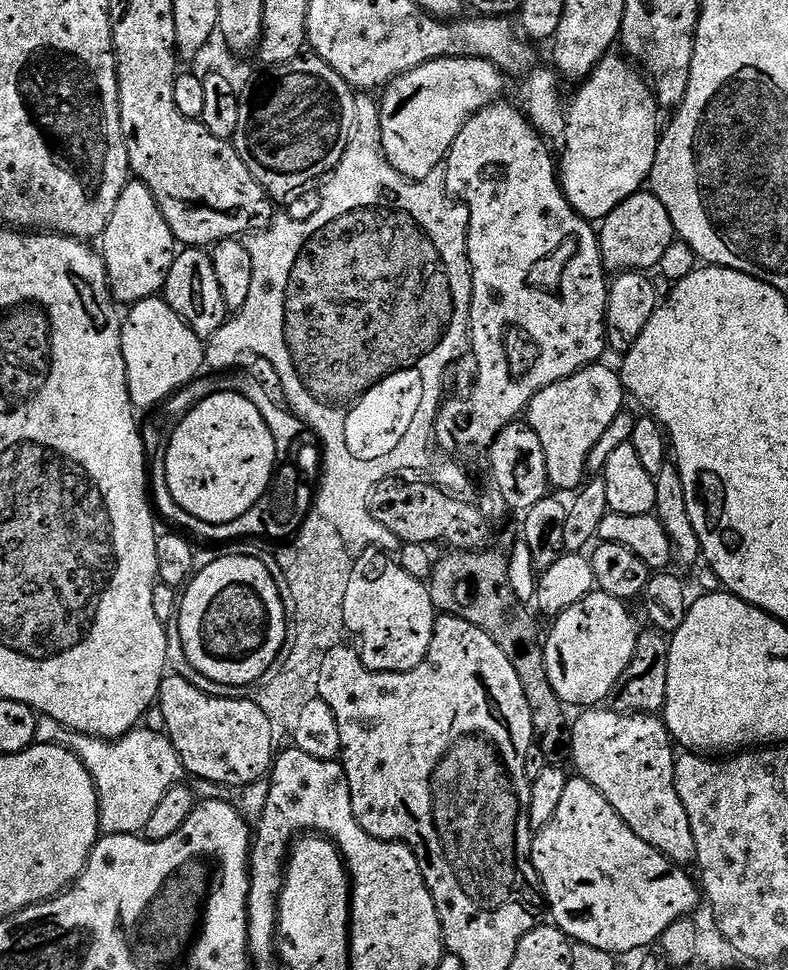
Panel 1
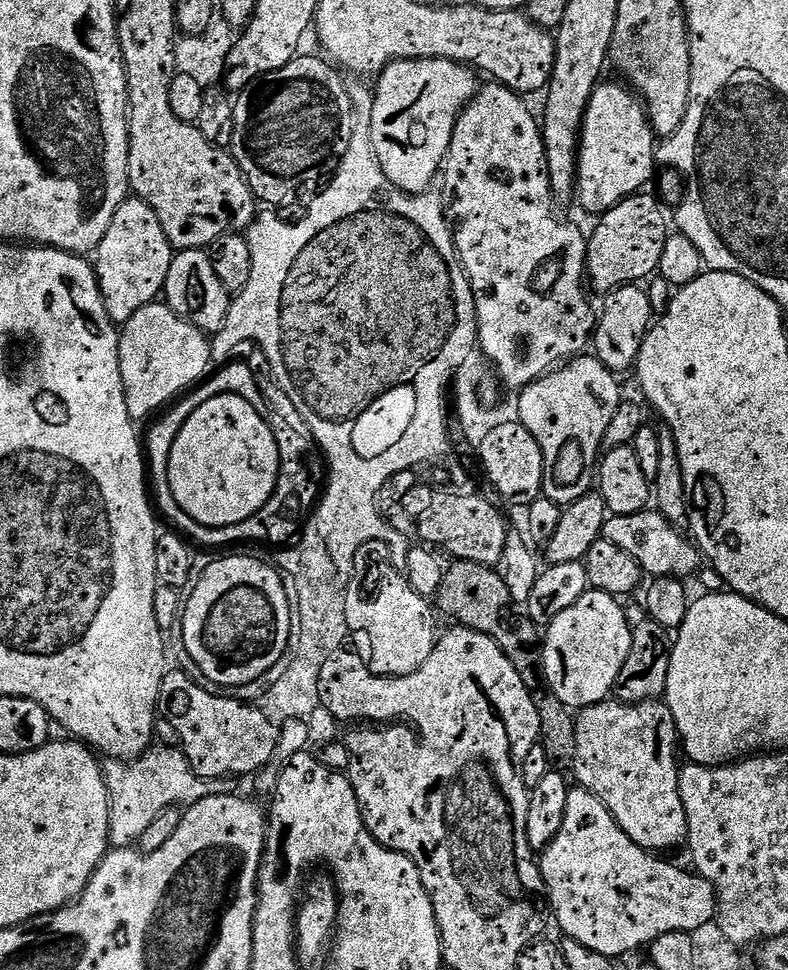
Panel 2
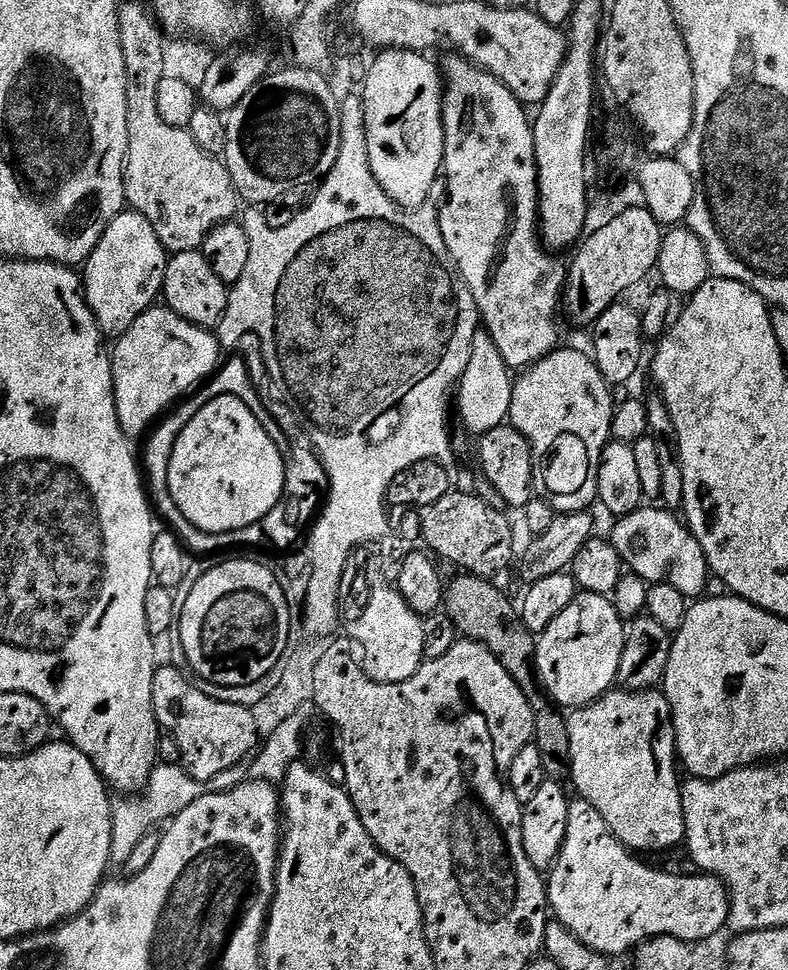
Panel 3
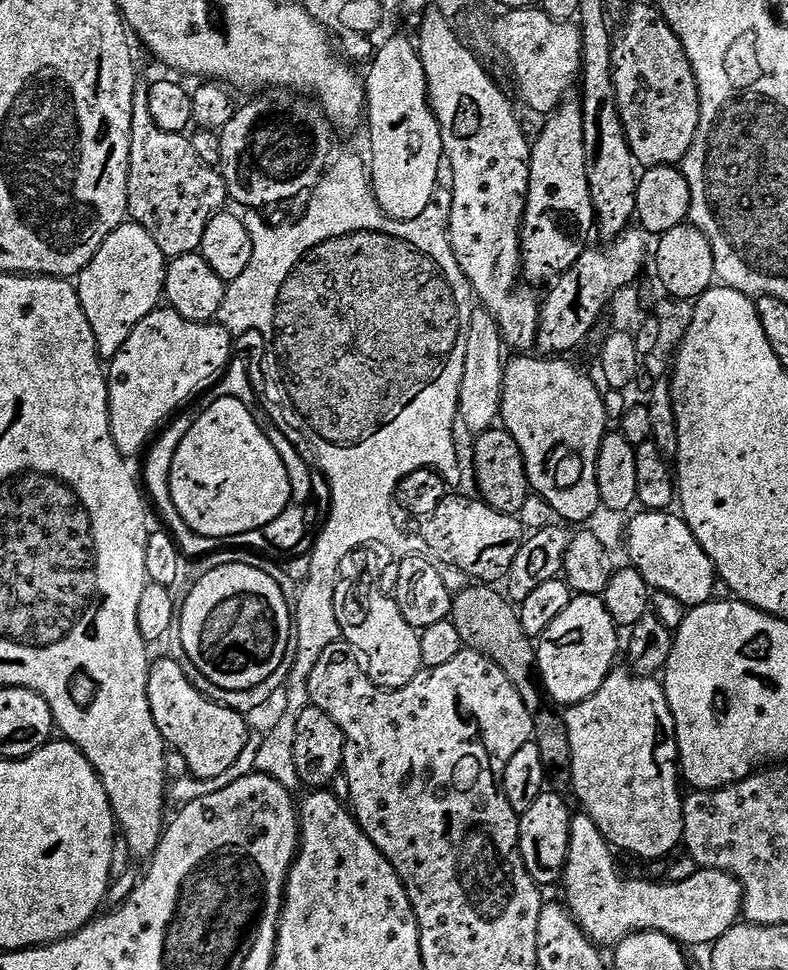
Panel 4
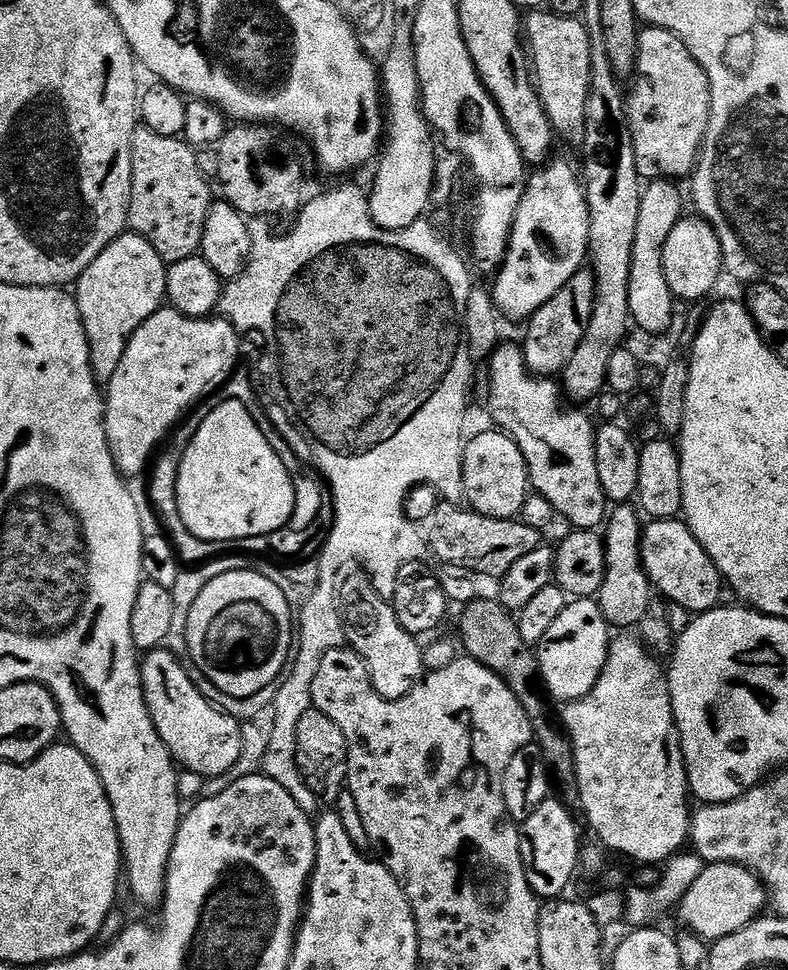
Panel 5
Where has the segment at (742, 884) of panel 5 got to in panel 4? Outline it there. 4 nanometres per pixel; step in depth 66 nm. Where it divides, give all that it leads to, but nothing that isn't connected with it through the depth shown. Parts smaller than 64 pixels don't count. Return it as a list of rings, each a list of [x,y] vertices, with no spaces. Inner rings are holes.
[[[586,814],[573,815],[562,889],[568,895],[571,919],[580,925],[593,945],[615,946],[634,932],[661,932],[684,946],[712,946],[741,919],[744,888],[729,872],[700,868],[685,881],[673,880],[666,884],[624,880],[612,855],[613,849],[594,821]]]

